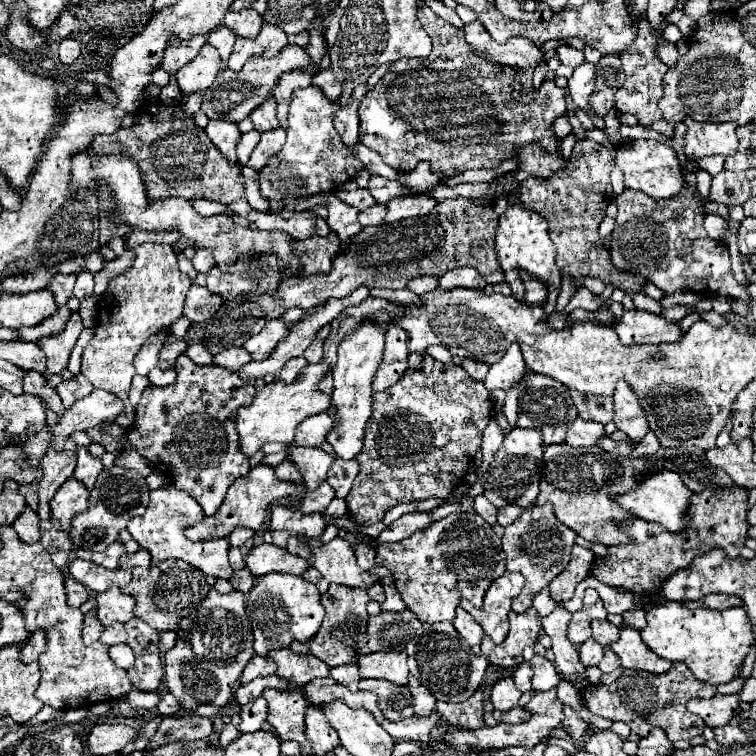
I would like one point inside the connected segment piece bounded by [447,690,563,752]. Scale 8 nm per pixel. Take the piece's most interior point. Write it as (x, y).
(547, 711)

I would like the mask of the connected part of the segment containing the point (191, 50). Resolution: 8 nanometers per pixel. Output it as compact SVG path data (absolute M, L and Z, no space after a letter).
M171 36L167 40L161 68L167 74L175 74L181 66L185 66L187 62L191 62L197 56L197 52L203 44L205 44L205 36L191 36L189 40L181 40L179 36Z

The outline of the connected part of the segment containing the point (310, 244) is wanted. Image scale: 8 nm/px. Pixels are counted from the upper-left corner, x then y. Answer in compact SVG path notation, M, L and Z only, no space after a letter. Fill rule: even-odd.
M329 232L329 236L313 234L307 240L299 240L293 244L295 252L301 258L303 272L301 274L315 274L315 272L327 272L331 268L331 260L335 258L335 252L339 250L339 236L335 232Z

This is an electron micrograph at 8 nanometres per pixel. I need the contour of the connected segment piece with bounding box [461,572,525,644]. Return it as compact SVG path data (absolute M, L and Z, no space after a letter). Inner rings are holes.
M505 572L501 578L491 582L489 590L485 592L483 606L479 610L473 608L473 604L467 600L461 600L461 608L467 610L475 618L475 622L481 624L485 634L491 636L495 644L499 644L509 632L507 614L511 610L511 600L519 596L523 584L523 576L519 576L517 572Z

